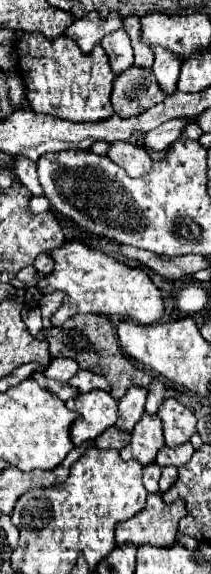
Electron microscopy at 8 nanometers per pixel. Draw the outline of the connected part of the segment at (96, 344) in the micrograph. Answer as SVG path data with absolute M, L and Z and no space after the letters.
M75 314L73 318L69 318L63 326L59 328L49 328L43 332L45 340L49 342L49 352L53 358L73 358L79 362L79 366L83 370L91 370L93 374L101 374L107 378L107 382L111 384L111 396L115 400L119 400L125 390L133 384L133 386L143 386L147 388L147 384L153 378L153 372L147 368L135 366L119 348L117 342L117 334L113 330L113 324L99 314Z

